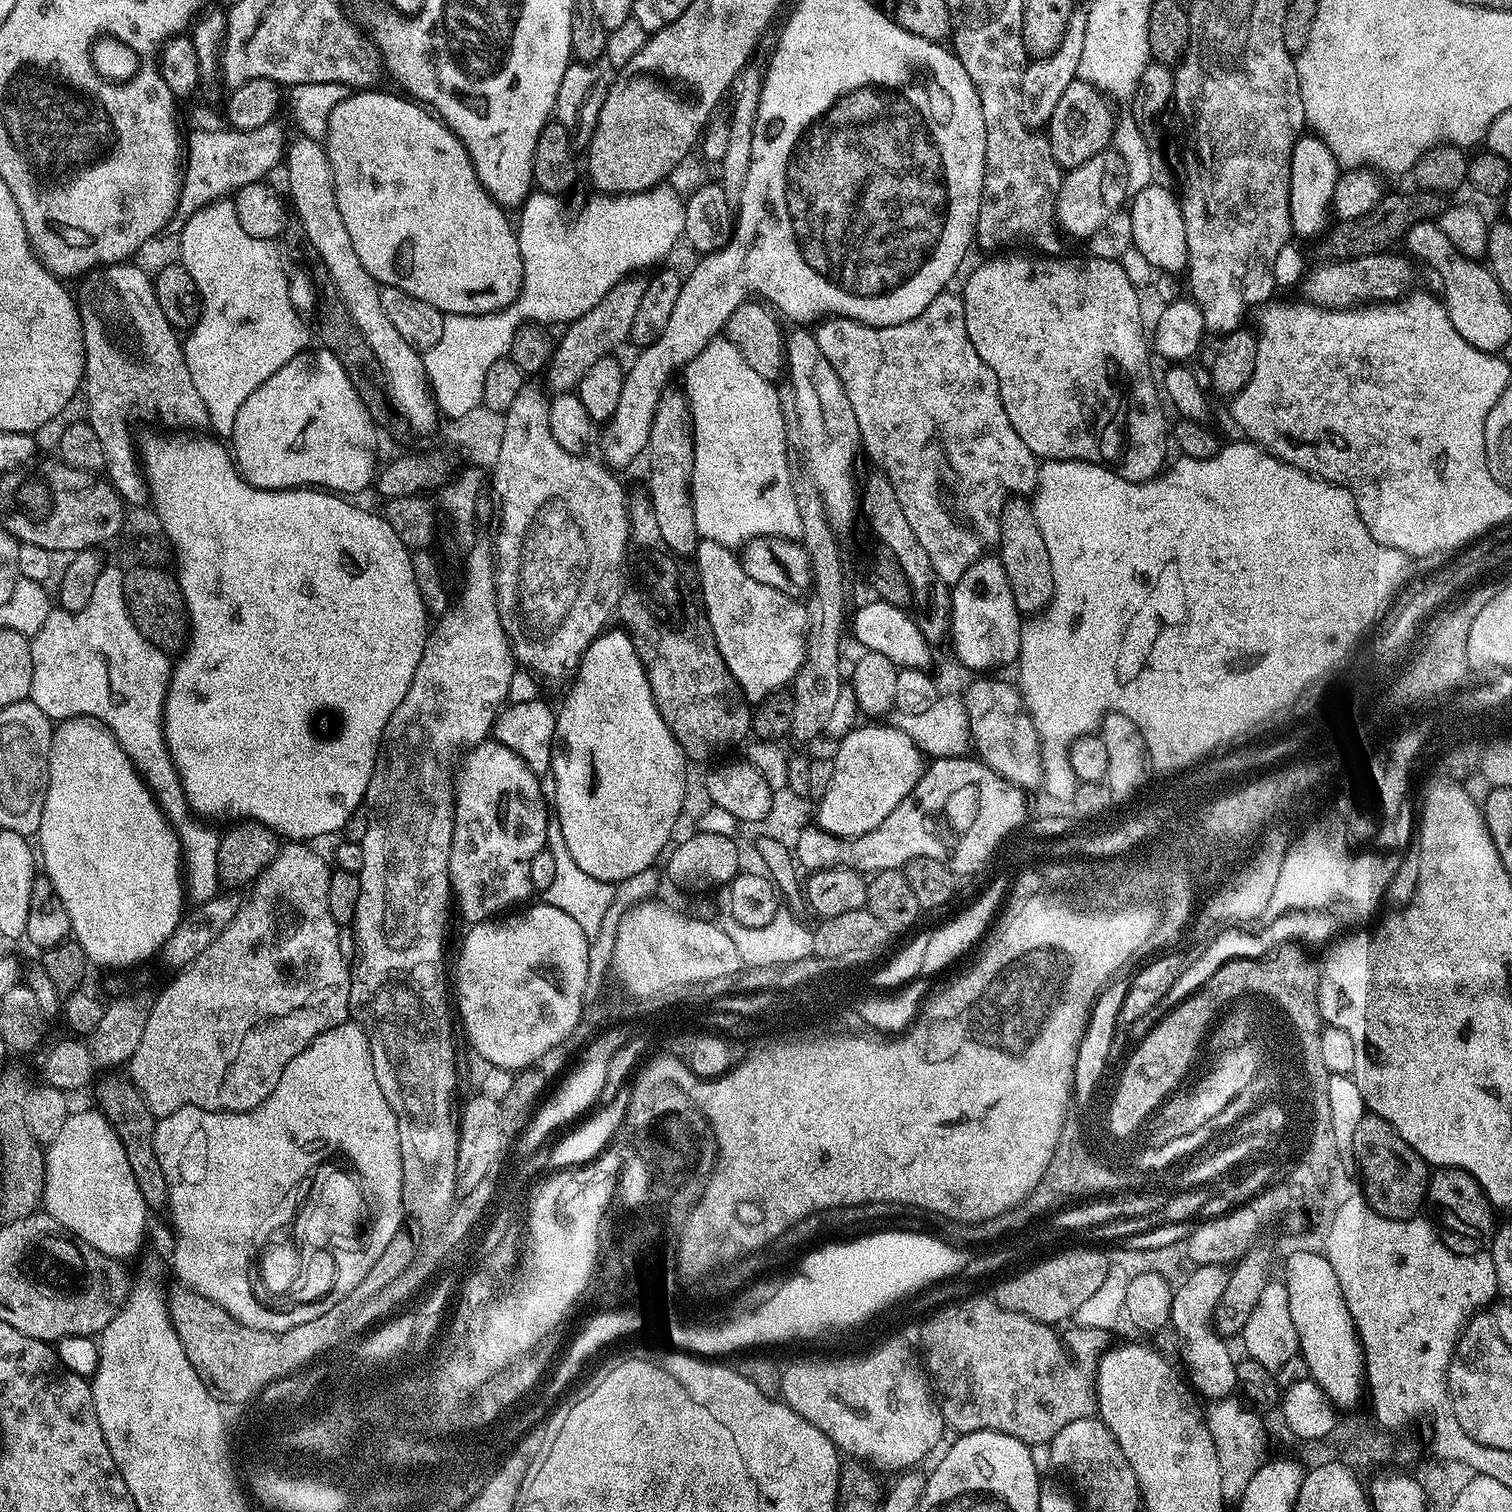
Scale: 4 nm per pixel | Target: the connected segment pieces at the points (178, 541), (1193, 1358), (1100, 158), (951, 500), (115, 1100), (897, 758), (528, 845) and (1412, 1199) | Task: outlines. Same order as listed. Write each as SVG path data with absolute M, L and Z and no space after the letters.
M188 430L169 432L172 432L169 436L148 436L138 444L138 460L148 485L150 504L160 519L163 538L172 543L172 552L176 555L174 575L188 612L188 639L179 653L180 661L172 664L172 676L168 679L168 693L164 699L164 741L168 753L180 775L188 807L197 817L205 821L265 824L274 829L277 836L289 841L316 842L312 840L319 836L339 833L350 814L362 807L386 722L390 722L390 714L394 714L398 702L406 698L406 690L410 690L414 670L418 670L422 658L426 613L414 582L412 552L402 538L394 534L394 526L390 526L383 515L375 516L351 504L348 501L351 499L343 495L311 486L255 488L241 476L231 451L225 445L223 448L219 439L211 435L194 436L198 434Z
M1201 1264L1192 1271L1180 1288L1178 1286L1173 1291L1170 1324L1183 1339L1186 1350L1184 1360L1189 1368L1186 1374L1191 1387L1201 1397L1206 1396L1209 1400L1224 1399L1237 1389L1237 1361L1228 1350L1229 1343L1216 1335L1212 1321L1231 1271L1221 1264Z
M1115 151L1094 154L1082 166L1069 168L1063 173L1060 189L1056 195L1056 222L1072 236L1087 238L1110 218L1110 214L1121 211L1126 204L1126 189L1124 186L1124 163Z
M952 290L942 291L938 294L938 298L934 298L934 302L930 302L930 306L926 306L926 310L922 310L922 314L918 314L918 318L910 322L902 322L898 326L875 328L869 324L859 324L857 320L828 318L815 329L814 335L819 348L822 349L822 354L826 354L826 362L834 366L834 374L838 374L838 378L844 384L846 398L850 398L850 406L854 406L854 418L858 418L863 455L869 456L880 467L877 469L887 476L894 486L894 494L898 494L898 502L902 502L902 510L914 530L914 535L918 537L918 542L926 549L938 578L942 578L942 582L946 582L949 586L956 584L958 578L966 574L966 570L975 560L979 560L989 550L997 547L1004 501L1013 494L1035 493L1038 471L1038 458L1030 450L1030 446L1026 446L1026 442L1018 438L1018 430L1014 430L1006 414L994 370L990 370L988 363L978 354L974 342L970 342L970 334L966 334L963 295L956 293L955 296Z
M131 1079L108 1080L101 1086L100 1092L104 1097L98 1104L99 1111L114 1126L118 1138L122 1142L122 1150L126 1150L126 1158L130 1162L130 1171L134 1173L134 1182L138 1182L138 1190L142 1190L142 1198L147 1202L149 1209L161 1210L168 1207L168 1187L166 1174L162 1174L162 1166L154 1154L154 1130L157 1117L146 1106L139 1090L133 1086Z
M868 722L865 728L853 727L852 731L839 737L836 756L831 757L834 778L830 778L830 790L818 801L818 822L830 836L851 838L874 830L892 813L894 806L902 802L914 790L926 767L925 757L913 742L911 735L900 728L887 728L884 722Z
M495 738L471 745L464 754L460 765L455 765L452 778L454 819L448 877L452 883L455 911L457 908L461 918L474 925L523 905L523 900L533 895L531 862L548 843L550 804L544 801L541 777L535 776L514 750L502 746Z
M1365 1114L1354 1133L1354 1148L1356 1162L1360 1166L1359 1177L1362 1179L1362 1195L1368 1205L1378 1214L1391 1220L1411 1220L1421 1215L1420 1207L1428 1200L1428 1181L1430 1179L1430 1166L1420 1157L1411 1146L1386 1122L1381 1116Z

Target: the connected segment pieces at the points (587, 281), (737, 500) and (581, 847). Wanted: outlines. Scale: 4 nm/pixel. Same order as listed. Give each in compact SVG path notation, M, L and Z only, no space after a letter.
M665 182L655 188L648 189L647 192L622 192L619 194L592 194L588 200L588 205L580 212L580 217L573 224L568 224L568 220L564 217L564 212L560 209L560 200L552 196L549 192L539 190L533 191L528 199L524 201L519 209L520 224L516 228L516 241L518 242L518 250L520 257L524 260L524 277L522 278L522 286L514 303L506 306L497 312L490 314L482 314L481 316L449 316L445 315L444 325L442 326L442 338L438 338L438 342L434 342L434 346L430 346L423 353L424 372L428 375L428 384L432 388L432 397L436 399L437 409L447 419L461 417L462 414L468 413L469 410L483 405L482 386L486 383L486 374L490 370L490 366L494 366L494 362L505 359L512 345L512 335L520 329L526 322L539 322L545 326L553 326L552 324L560 324L559 326L567 326L572 321L578 319L582 314L586 314L594 306L598 306L598 302L605 296L621 280L625 279L635 268L644 268L652 260L652 248L672 248L676 243L681 243L684 235L684 200L674 189L671 183Z
M716 338L709 339L708 345L702 350L702 354L698 354L695 360L691 360L682 373L684 373L686 384L684 392L692 407L692 433L696 438L692 470L692 505L694 506L697 537L713 540L733 550L739 549L745 540L752 540L756 536L781 536L787 540L799 541L802 534L802 514L798 514L798 506L794 503L794 490L790 490L790 470L786 462L788 447L786 446L786 434L782 422L782 410L776 393L777 385L773 381L762 378L762 374L757 374L746 363L746 358L742 358L738 346L734 346L726 338L720 338L720 340L716 340Z
M608 630L597 636L580 657L574 675L576 681L564 705L556 712L552 739L550 780L556 783L554 820L562 830L570 858L574 858L590 878L617 882L655 865L660 851L662 856L669 847L674 822L682 810L688 760L666 722L662 722L646 670L627 632Z

